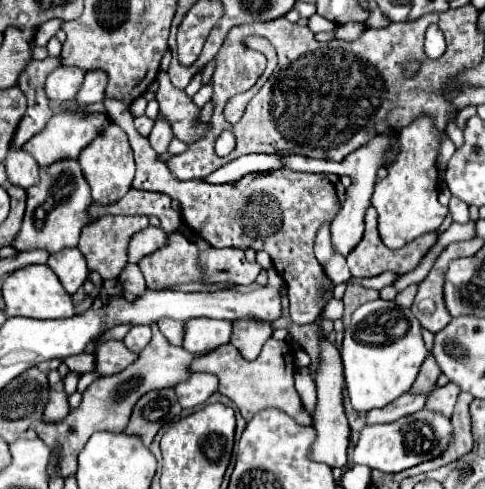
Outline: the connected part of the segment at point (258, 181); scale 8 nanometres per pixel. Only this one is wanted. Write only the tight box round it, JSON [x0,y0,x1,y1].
[127,132,345,324]

